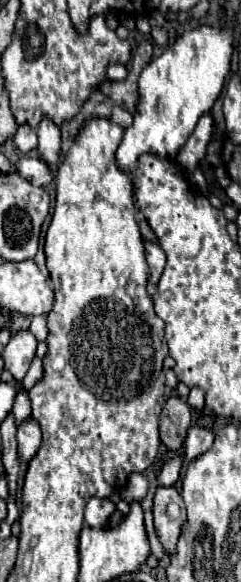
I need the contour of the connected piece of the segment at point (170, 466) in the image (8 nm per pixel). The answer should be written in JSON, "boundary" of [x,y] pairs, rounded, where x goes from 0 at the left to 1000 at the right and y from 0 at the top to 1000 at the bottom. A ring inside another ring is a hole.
{"boundary":[[[726,784],[718,790],[701,790],[668,814],[660,814],[660,835],[718,835],[734,825],[743,825],[743,814],[751,814],[751,801],[759,801],[759,784]]]}

